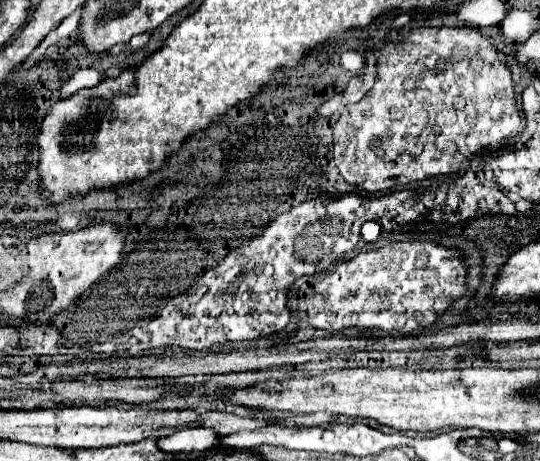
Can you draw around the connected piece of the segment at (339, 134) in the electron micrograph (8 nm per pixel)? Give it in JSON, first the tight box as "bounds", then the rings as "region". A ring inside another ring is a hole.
{"bounds":[333,26,523,194],"region":[[[443,26],[443,28],[415,28],[403,36],[400,42],[387,41],[379,49],[375,86],[371,88],[371,92],[361,102],[347,106],[333,128],[333,144],[335,144],[333,160],[335,160],[343,180],[347,184],[357,186],[367,194],[393,194],[393,192],[405,190],[407,184],[411,184],[411,182],[421,182],[421,180],[427,180],[433,176],[459,174],[461,170],[465,170],[469,166],[473,156],[479,156],[479,154],[487,152],[489,148],[493,152],[493,146],[505,144],[507,140],[513,140],[515,136],[521,134],[521,130],[523,130],[523,116],[521,116],[521,110],[517,106],[511,70],[507,68],[505,60],[499,56],[499,50],[489,42],[489,38],[481,36],[473,28],[447,28],[447,26]]]}

